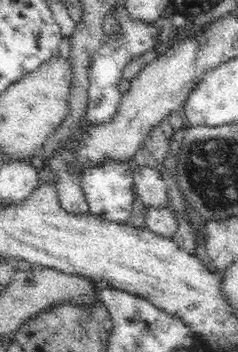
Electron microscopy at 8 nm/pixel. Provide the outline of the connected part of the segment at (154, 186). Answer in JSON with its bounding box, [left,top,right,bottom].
[134,166,169,210]

